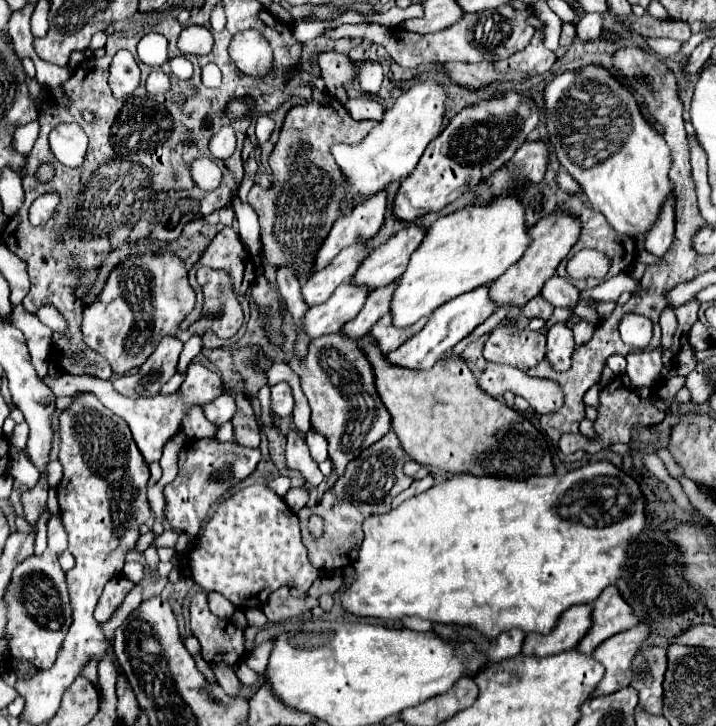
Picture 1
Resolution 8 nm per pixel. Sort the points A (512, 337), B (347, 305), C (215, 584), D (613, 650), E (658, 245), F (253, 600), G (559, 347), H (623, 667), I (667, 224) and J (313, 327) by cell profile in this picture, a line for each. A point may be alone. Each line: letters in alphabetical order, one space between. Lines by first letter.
A
B J
C F
D H
E I
G

